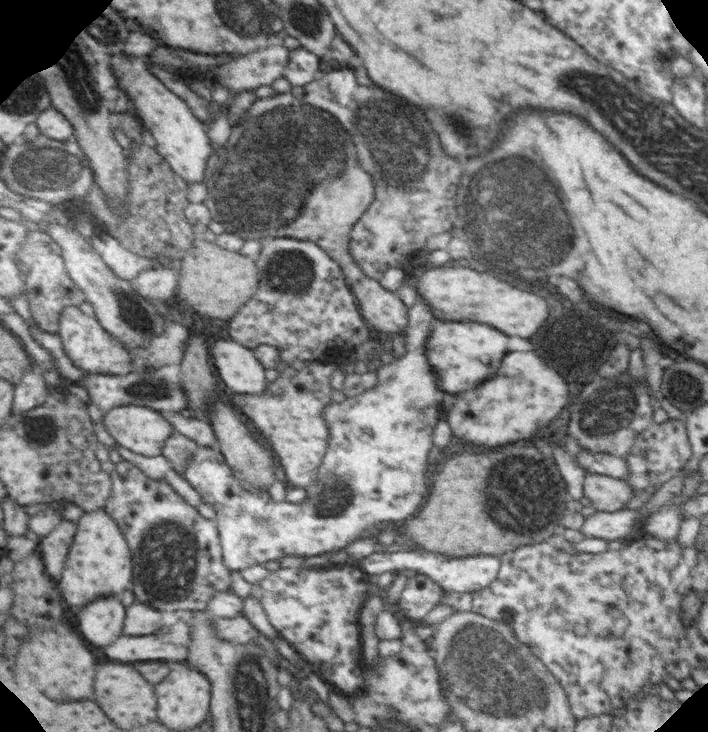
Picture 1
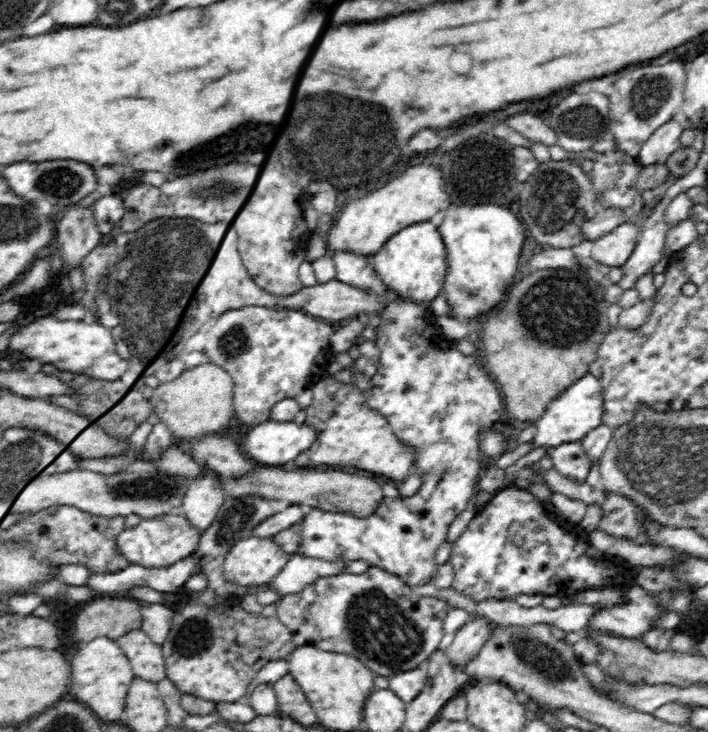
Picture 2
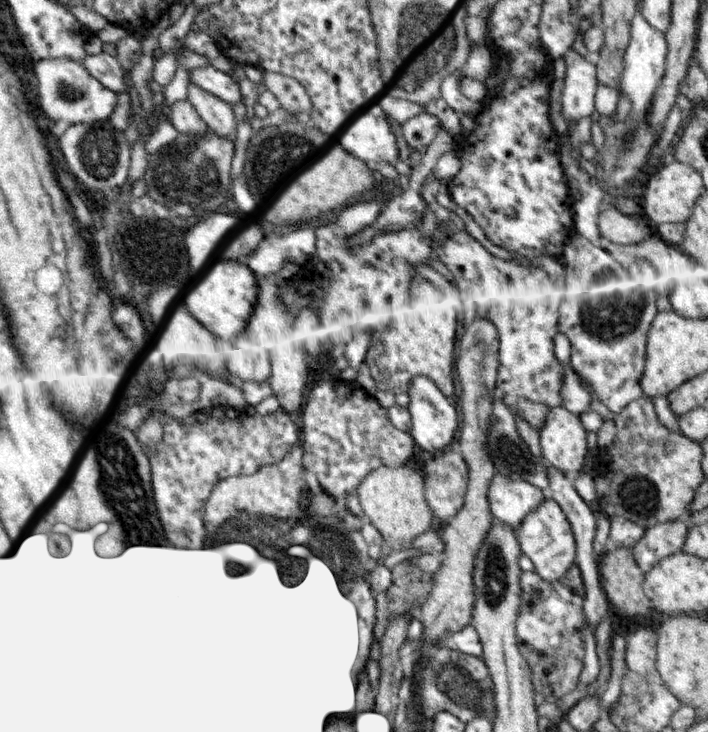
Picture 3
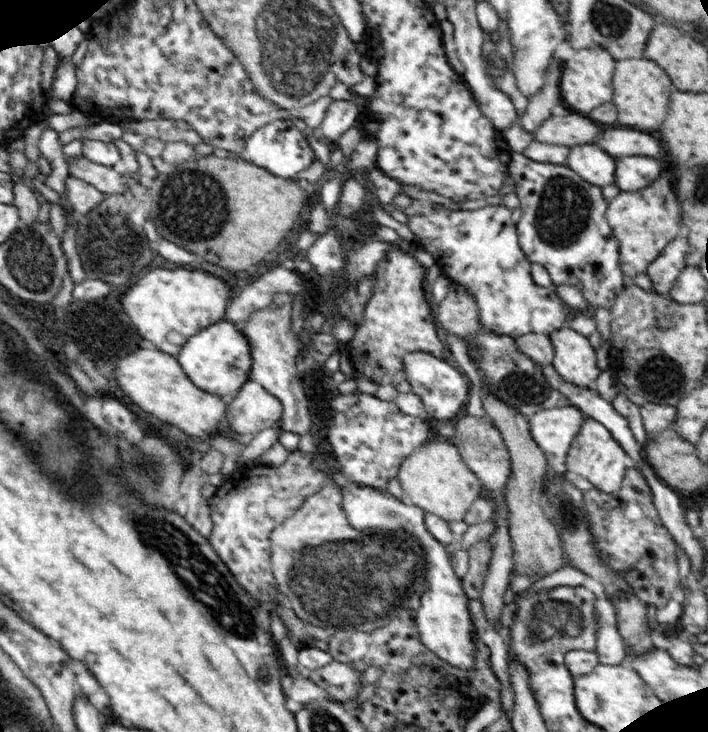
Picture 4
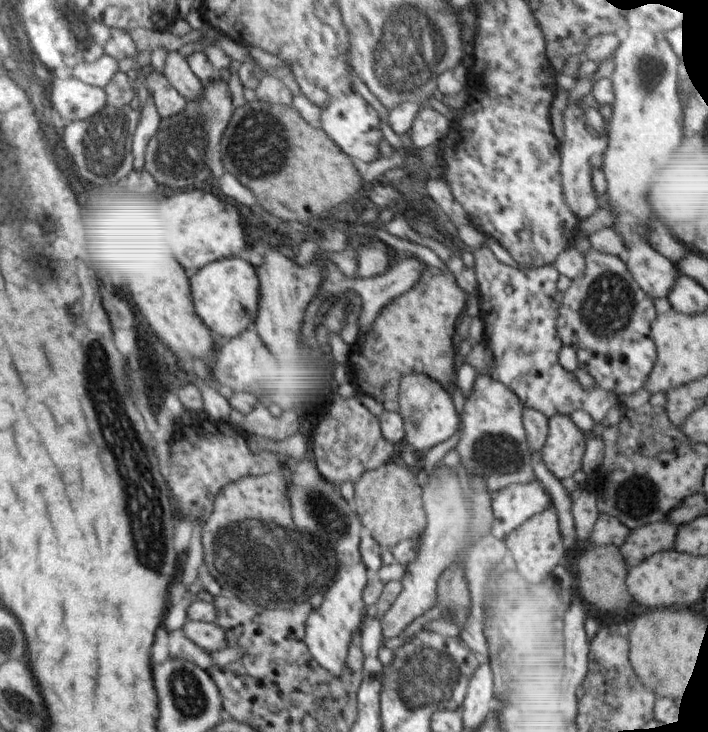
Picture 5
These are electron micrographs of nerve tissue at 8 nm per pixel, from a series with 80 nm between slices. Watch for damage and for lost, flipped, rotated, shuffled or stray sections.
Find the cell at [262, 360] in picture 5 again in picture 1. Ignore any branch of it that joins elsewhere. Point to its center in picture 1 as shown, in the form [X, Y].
[374, 468]

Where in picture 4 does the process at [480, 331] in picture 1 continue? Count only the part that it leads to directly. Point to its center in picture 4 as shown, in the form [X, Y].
[219, 359]

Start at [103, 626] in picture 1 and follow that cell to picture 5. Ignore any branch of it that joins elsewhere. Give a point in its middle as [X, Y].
[688, 297]

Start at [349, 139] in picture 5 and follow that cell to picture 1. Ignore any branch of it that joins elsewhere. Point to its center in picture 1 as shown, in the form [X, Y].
[468, 574]

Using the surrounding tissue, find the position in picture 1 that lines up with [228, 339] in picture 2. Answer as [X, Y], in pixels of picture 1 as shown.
[293, 262]

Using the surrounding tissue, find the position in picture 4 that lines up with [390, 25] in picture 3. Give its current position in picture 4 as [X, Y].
[244, 31]

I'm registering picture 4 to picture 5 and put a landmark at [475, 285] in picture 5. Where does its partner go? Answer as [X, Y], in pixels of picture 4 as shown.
[422, 245]

